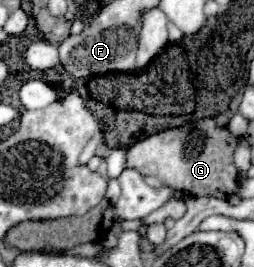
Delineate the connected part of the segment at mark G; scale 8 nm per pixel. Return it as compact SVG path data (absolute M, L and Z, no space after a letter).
M208 117L136 141L126 153L126 165L136 169L140 175L158 177L166 187L176 191L228 199L236 193L236 167L232 161L236 145L238 137L234 137L226 127L218 127L216 121Z

